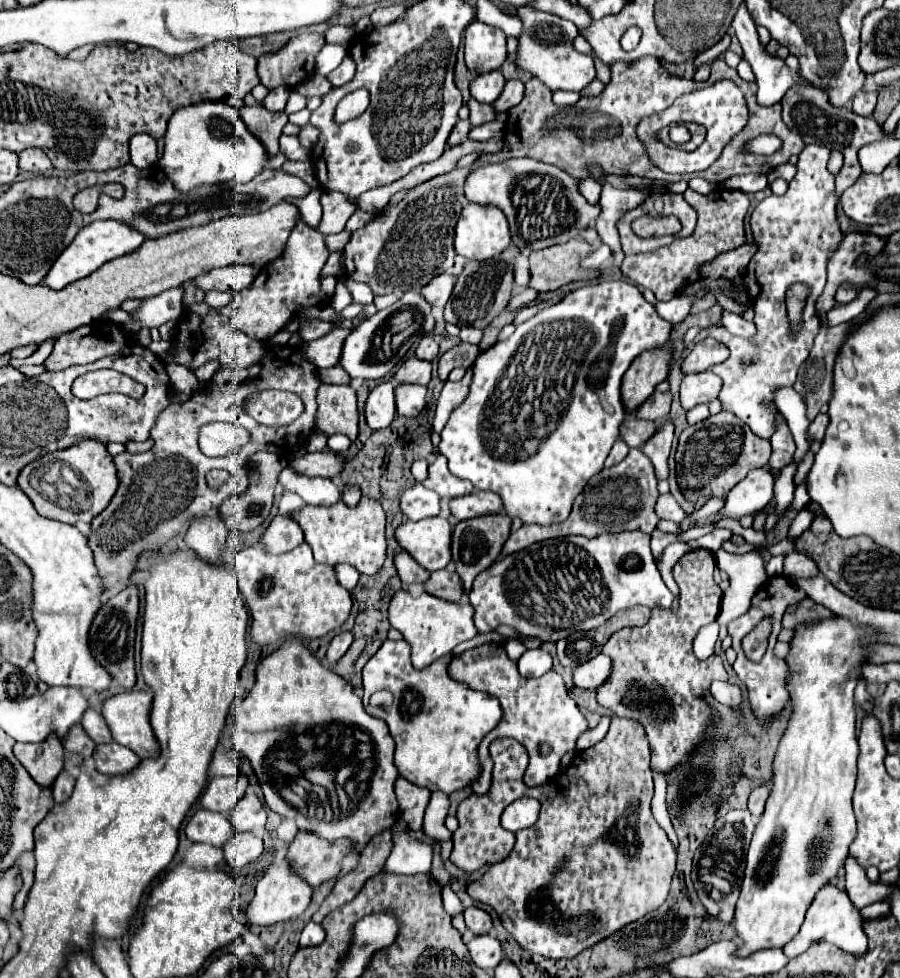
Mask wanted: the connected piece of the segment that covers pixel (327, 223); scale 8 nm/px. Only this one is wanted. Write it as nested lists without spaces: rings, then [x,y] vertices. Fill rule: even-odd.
[[[324,190],[320,204],[322,204],[322,220],[316,226],[316,230],[324,236],[342,232],[348,218],[356,212],[354,202],[346,194],[334,194],[334,192]]]

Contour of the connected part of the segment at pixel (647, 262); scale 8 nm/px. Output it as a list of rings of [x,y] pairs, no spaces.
[[[718,188],[712,194],[698,194],[694,190],[684,192],[684,200],[696,208],[698,212],[698,226],[696,230],[686,238],[674,238],[672,244],[662,246],[654,252],[644,254],[632,254],[624,256],[624,262],[620,266],[622,274],[628,276],[634,284],[650,288],[658,300],[670,300],[676,296],[678,290],[698,280],[698,266],[702,262],[714,260],[718,254],[734,250],[746,242],[744,238],[744,216],[748,212],[750,200],[744,192],[734,192],[726,188]]]

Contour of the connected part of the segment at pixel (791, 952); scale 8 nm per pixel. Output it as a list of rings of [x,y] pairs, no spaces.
[[[828,884],[828,886],[824,886],[824,890],[820,890],[820,894],[816,894],[816,900],[810,904],[800,932],[782,948],[782,952],[788,958],[796,958],[802,952],[806,952],[812,942],[830,942],[830,944],[846,950],[846,952],[864,954],[864,950],[868,948],[866,946],[868,942],[866,942],[866,934],[862,930],[862,922],[864,920],[860,918],[860,910],[856,906],[852,906],[846,892],[840,892],[838,888]]]

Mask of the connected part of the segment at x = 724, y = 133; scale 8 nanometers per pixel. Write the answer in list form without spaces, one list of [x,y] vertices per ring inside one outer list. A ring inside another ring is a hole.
[[[730,82],[730,92],[726,88],[712,86],[712,88],[698,90],[696,94],[680,96],[668,110],[642,118],[640,124],[636,126],[636,134],[648,146],[652,162],[656,162],[656,166],[660,166],[662,170],[668,170],[668,172],[696,172],[696,170],[706,170],[720,156],[724,144],[732,138],[732,134],[738,134],[746,126],[746,122],[748,122],[748,108],[746,108],[744,96],[740,94],[740,88]],[[676,120],[702,124],[708,130],[704,144],[700,148],[696,148],[694,152],[680,152],[680,150],[668,148],[662,142],[658,142],[656,132],[664,126],[674,124]]]

